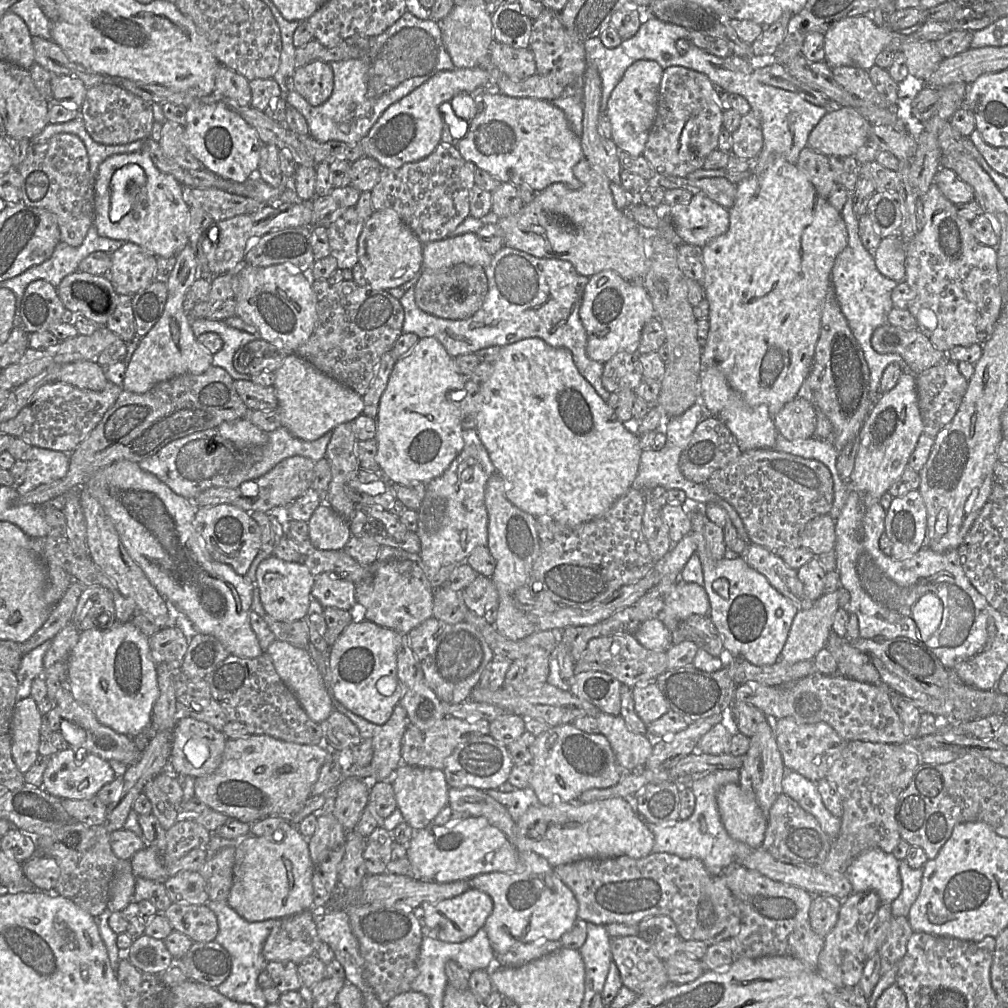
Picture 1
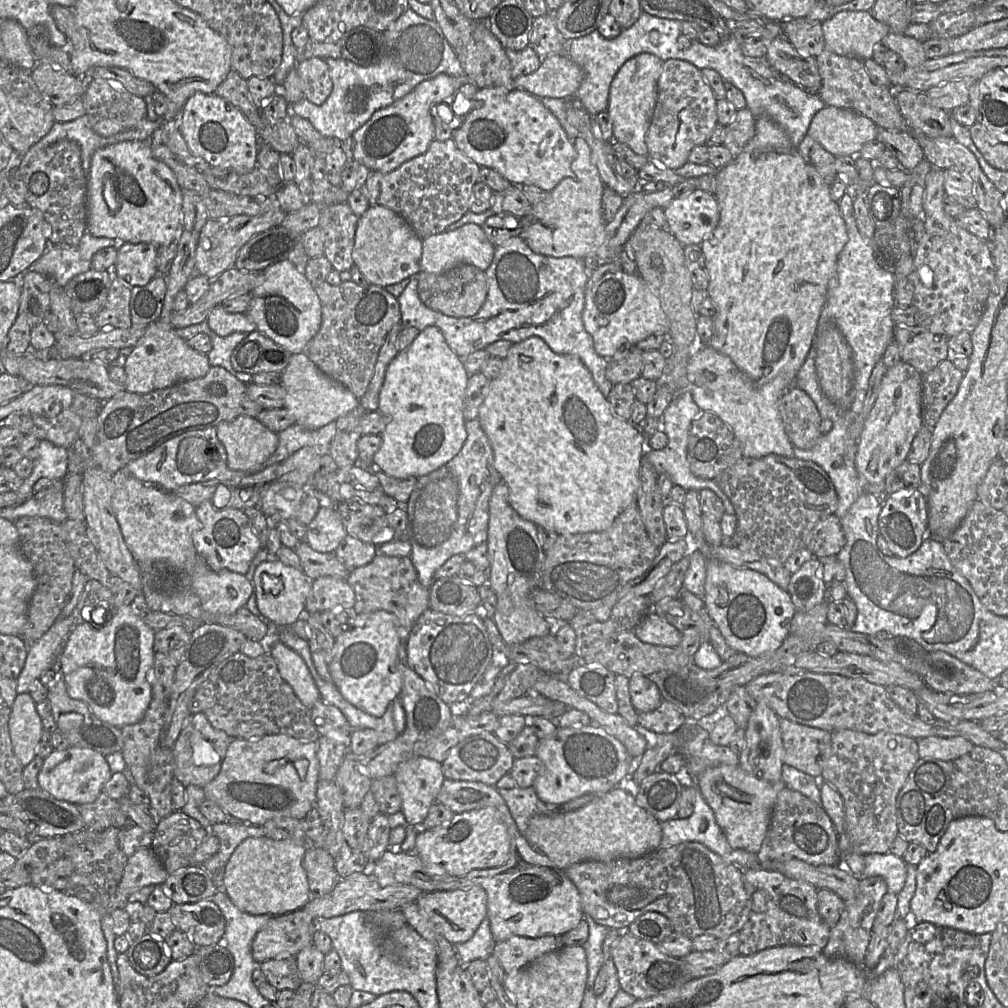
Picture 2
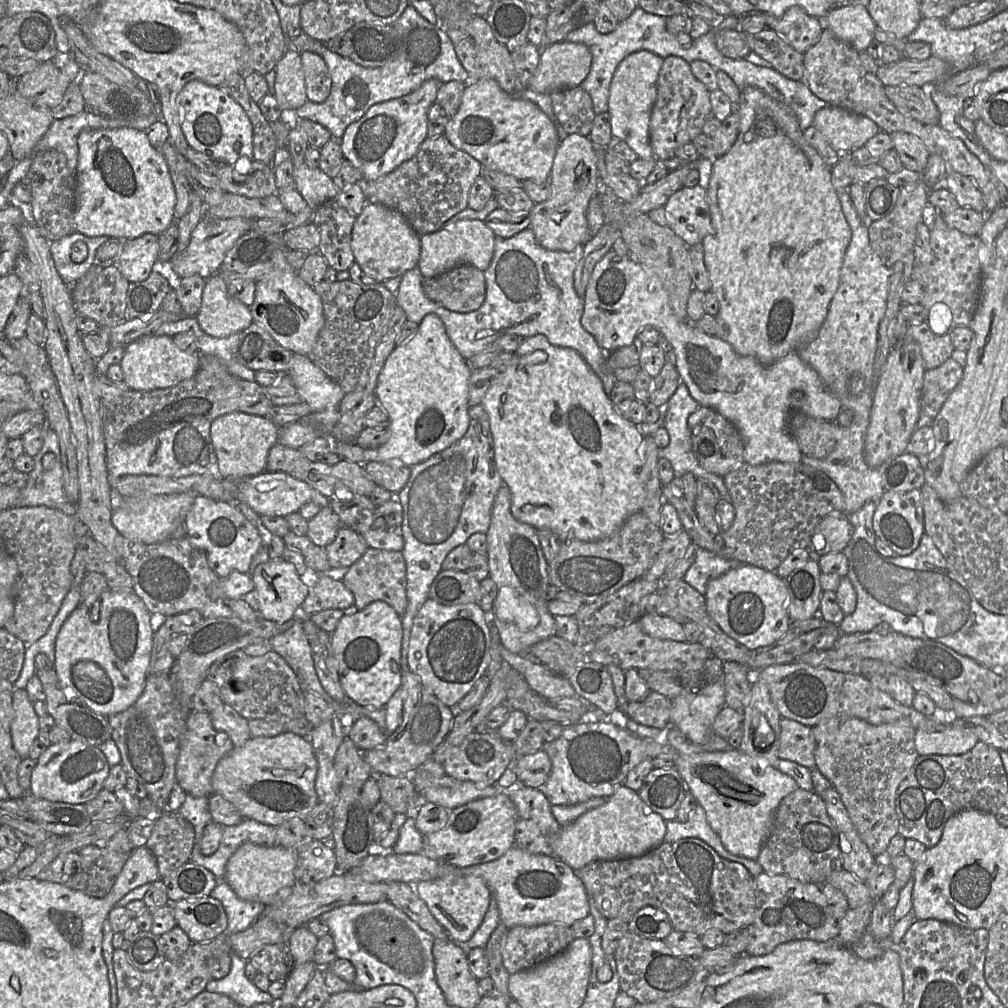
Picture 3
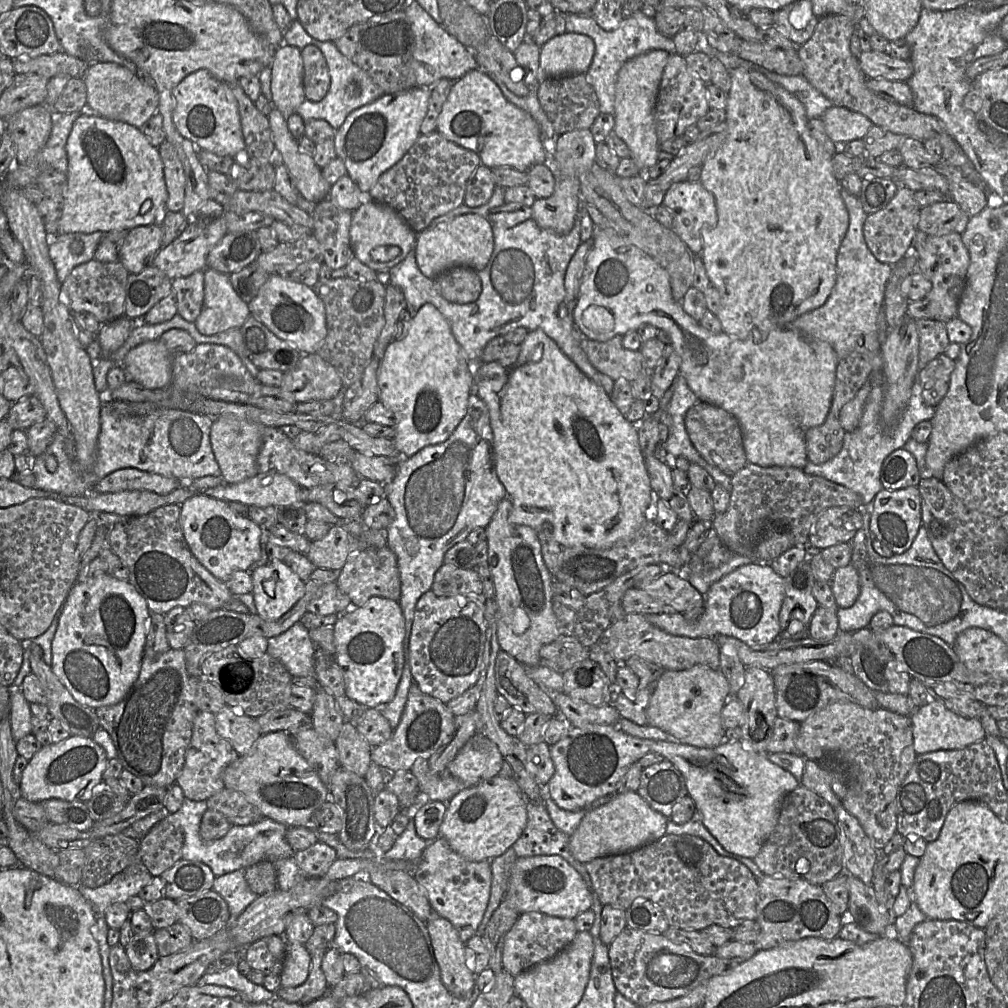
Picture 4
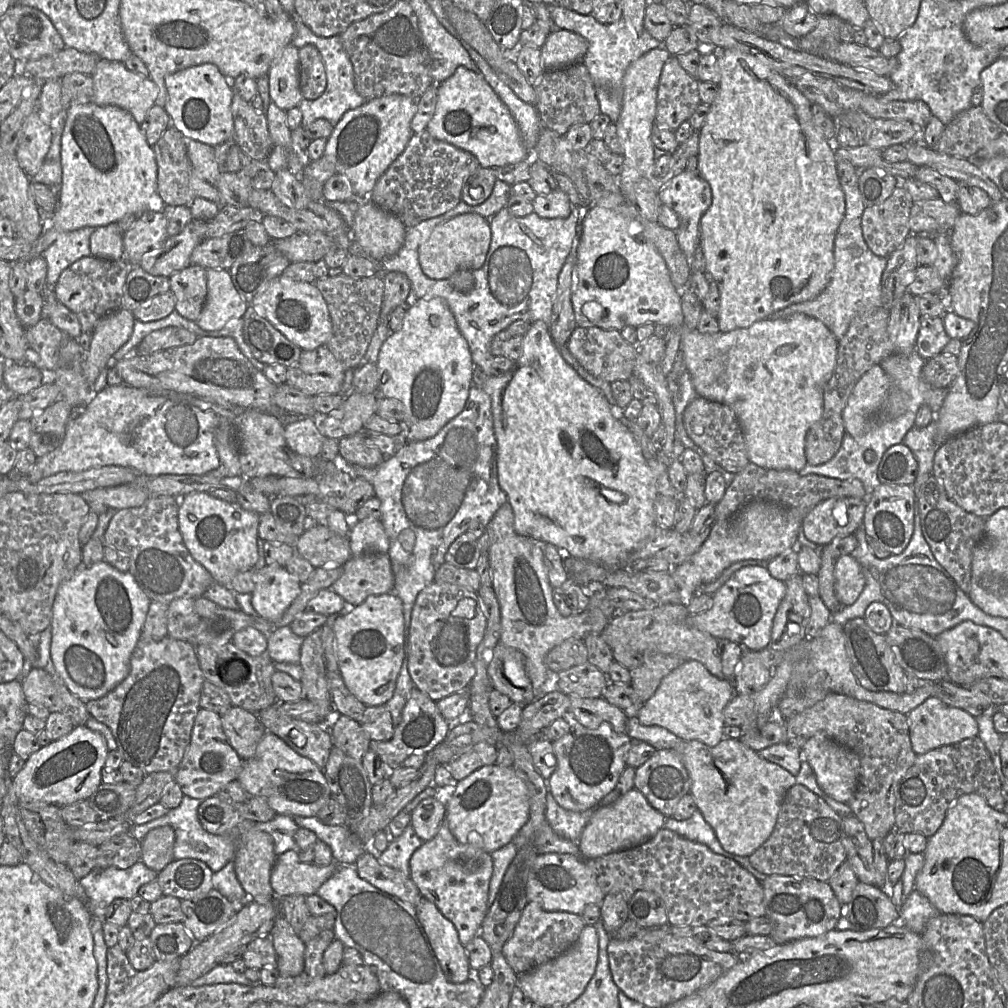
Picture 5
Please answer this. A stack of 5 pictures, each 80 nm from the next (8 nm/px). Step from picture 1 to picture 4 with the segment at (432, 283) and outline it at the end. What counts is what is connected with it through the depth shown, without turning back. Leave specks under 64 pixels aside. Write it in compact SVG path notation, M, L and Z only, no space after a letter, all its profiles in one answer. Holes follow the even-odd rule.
M456 266L436 279L435 288L449 302L467 304L476 301L482 290L478 272L471 267Z

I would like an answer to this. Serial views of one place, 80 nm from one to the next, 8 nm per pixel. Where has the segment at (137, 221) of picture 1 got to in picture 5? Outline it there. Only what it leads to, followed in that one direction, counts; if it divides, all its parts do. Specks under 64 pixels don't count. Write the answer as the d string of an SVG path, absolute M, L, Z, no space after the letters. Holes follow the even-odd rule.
M72 103L65 109L65 124L61 139L62 181L58 206L51 219L44 217L44 232L32 244L30 258L42 255L62 232L83 227L99 227L118 222L126 214L141 214L148 210L149 200L157 193L158 166L155 152L132 114L116 105Z

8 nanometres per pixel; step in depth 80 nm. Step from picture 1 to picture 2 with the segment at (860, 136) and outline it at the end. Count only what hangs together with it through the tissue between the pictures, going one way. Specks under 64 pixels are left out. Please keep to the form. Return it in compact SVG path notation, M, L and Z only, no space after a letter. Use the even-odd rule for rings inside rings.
M826 106L818 111L807 135L834 156L851 156L876 139L878 127L868 117L848 109Z

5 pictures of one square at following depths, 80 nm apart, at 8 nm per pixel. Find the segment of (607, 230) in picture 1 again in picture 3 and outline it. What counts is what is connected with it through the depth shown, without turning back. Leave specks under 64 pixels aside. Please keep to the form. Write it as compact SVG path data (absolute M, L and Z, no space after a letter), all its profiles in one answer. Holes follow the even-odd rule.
M567 134L560 141L549 179L551 196L546 201L534 204L530 211L530 228L543 248L570 252L593 237L590 235L586 214L591 199L599 193L597 157L598 148L592 144L589 136Z

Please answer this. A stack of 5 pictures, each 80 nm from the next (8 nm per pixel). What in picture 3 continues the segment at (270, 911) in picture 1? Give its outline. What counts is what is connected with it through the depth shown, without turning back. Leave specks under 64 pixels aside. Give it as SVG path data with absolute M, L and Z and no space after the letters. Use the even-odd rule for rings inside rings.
M246 842L231 855L226 864L224 879L236 895L247 901L264 906L279 900L279 892L293 886L297 880L298 852L292 848L276 845L267 847Z

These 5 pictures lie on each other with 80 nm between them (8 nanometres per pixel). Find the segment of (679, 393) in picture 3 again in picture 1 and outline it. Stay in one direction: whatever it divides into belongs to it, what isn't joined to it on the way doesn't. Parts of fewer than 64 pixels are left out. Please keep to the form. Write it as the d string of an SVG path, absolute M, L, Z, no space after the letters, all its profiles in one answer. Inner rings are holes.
M698 401L682 415L666 419L666 424L661 427L662 429L658 429L657 431L663 432L666 435L666 443L664 447L659 451L642 451L640 456L638 474L632 483L632 487L636 490L641 491L642 493L644 490L653 490L657 486L662 486L667 491L671 489L682 490L687 496L687 499L684 503L684 506L686 507L689 507L690 502L698 502L701 504L717 504L728 513L732 524L735 526L738 532L738 537L740 537L746 544L751 544L747 530L736 510L727 501L711 492L704 483L692 482L686 479L680 471L680 456L691 441L697 424L704 420L703 407L704 406L701 401Z

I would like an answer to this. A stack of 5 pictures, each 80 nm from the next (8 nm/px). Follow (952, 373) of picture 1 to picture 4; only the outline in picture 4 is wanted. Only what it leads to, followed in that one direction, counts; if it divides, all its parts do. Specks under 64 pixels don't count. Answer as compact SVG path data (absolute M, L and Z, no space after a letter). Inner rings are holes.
M943 353L920 369L918 381L926 405L937 407L947 394L955 365L955 360Z

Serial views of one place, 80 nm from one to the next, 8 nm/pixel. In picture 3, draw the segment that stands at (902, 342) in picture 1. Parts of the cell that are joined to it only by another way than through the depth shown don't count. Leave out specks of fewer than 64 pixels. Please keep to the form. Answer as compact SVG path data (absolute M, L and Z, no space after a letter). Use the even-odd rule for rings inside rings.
M925 321L920 324L910 324L904 340L912 340L920 345L926 370L937 368L943 364L955 350L949 332L937 335Z

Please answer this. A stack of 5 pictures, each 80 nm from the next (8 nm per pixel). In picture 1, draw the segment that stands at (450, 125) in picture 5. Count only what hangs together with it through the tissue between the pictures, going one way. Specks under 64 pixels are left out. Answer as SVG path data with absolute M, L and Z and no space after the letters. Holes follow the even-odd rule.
M485 87L484 90L474 98L479 104L478 113L469 121L467 134L458 140L457 148L462 157L503 183L525 185L536 192L559 182L572 190L580 189L582 183L575 177L573 168L584 158L581 137L571 130L565 113L550 101L510 97L500 93L497 88Z

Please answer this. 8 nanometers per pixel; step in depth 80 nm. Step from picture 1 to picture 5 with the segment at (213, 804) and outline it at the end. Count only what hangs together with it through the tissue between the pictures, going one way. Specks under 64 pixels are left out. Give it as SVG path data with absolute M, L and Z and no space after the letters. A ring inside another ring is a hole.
M266 732L259 741L254 756L243 762L237 780L249 793L264 797L276 814L316 816L328 799L332 799L322 769L271 732Z

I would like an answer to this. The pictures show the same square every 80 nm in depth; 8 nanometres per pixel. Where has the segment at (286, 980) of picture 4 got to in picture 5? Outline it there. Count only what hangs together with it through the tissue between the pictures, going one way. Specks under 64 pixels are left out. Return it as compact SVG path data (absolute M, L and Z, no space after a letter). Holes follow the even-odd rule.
M282 914L275 919L270 932L276 952L276 965L280 975L295 977L300 975L305 966L305 943Z

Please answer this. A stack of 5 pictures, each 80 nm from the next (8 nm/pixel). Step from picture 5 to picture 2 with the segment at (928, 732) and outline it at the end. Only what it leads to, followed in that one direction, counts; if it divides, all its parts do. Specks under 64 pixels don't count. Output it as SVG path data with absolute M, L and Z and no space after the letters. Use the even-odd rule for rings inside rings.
M930 736L918 739L917 743L920 758L935 758L943 761L957 759L974 747L971 741L960 736Z

